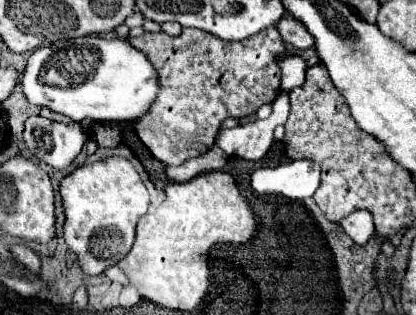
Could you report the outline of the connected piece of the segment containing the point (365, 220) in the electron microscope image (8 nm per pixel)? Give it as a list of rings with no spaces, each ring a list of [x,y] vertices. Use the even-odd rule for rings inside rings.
[[[356,209],[352,211],[348,217],[344,217],[340,221],[340,225],[346,229],[346,233],[358,241],[358,243],[366,243],[372,235],[374,235],[374,223],[372,223],[372,215],[370,211],[364,209]]]

